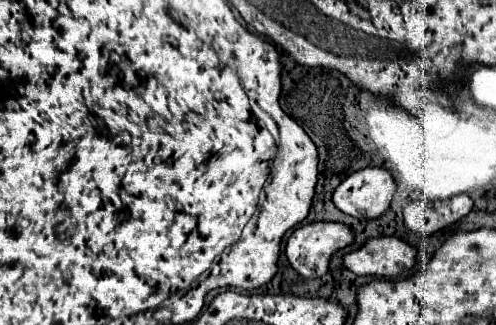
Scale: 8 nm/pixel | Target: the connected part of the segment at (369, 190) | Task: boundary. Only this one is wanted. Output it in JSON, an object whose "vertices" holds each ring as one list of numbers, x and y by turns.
{"vertices":[[366,167,344,179,334,195,334,205,358,219,378,219,386,213,396,193,396,181,388,169]]}

